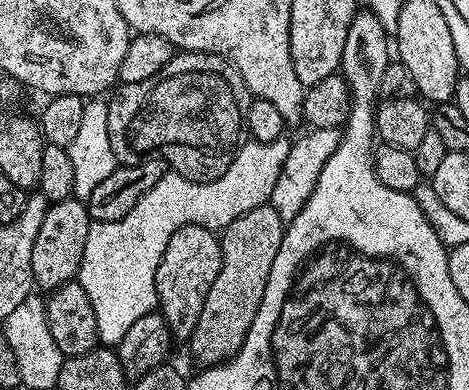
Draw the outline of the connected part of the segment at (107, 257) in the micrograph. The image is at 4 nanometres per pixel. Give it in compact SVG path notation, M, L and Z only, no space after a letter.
M285 137L276 139L275 141L267 141L266 143L258 139L250 138L248 141L242 142L241 147L231 161L231 165L227 165L227 173L223 173L219 177L215 177L206 183L191 181L187 177L183 177L178 171L172 169L166 170L165 175L159 177L159 181L155 181L155 185L151 185L151 189L147 189L147 193L143 193L143 197L139 197L139 201L135 201L135 209L131 209L131 213L127 213L127 217L119 217L119 221L103 221L102 223L90 222L89 232L87 233L87 245L83 245L83 261L77 270L76 282L81 283L87 293L87 297L91 297L91 309L95 309L95 321L97 322L97 338L102 344L115 345L119 341L123 341L127 329L131 329L131 325L135 325L135 321L139 321L139 317L151 313L157 307L155 273L159 269L159 261L163 261L163 253L167 249L167 241L171 241L171 237L175 232L183 229L187 225L199 225L200 227L206 227L208 231L220 233L224 231L227 225L231 225L231 221L235 221L235 217L243 217L243 213L247 213L256 207L266 206L266 204L269 203L271 189L275 189L275 181L279 181L279 169L283 169L283 161L287 161L289 144L290 140Z

